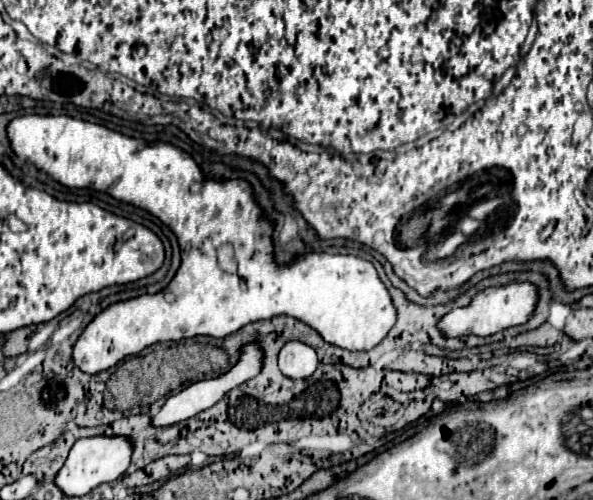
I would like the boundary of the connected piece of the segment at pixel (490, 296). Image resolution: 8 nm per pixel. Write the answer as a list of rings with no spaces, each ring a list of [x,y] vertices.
[[[511,281],[507,285],[499,287],[487,287],[471,299],[469,307],[455,307],[447,315],[443,315],[437,321],[437,329],[445,339],[461,339],[467,335],[477,335],[477,337],[491,337],[499,331],[505,331],[509,327],[523,325],[531,319],[531,315],[537,309],[537,287],[529,281]]]

